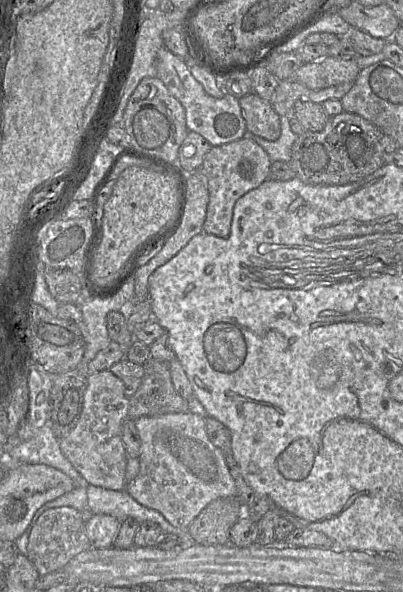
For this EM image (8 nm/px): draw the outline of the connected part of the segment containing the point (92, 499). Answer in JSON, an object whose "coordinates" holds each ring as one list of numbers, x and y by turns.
{"coordinates":[[88,485,88,512,92,514,108,514,120,522,131,518,139,524,153,522,160,526,163,532,171,533,178,537,179,545,191,546,195,542,187,529,180,529,171,525,158,511,147,508,123,490,110,490,93,485]]}

